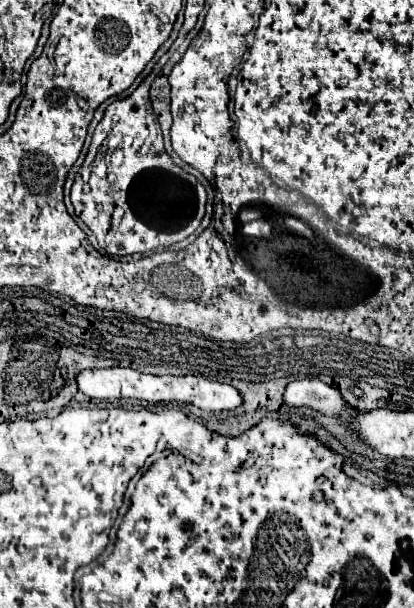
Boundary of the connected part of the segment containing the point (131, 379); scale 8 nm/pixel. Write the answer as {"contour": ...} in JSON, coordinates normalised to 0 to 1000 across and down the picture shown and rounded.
{"contour":[[[222,607],[222,610],[198,610],[188,620],[188,637],[203,650],[222,656],[285,656],[285,653],[309,653],[309,656],[338,656],[338,660],[440,660],[440,663],[469,663],[483,673],[498,676],[541,676],[541,673],[570,673],[585,663],[580,646],[546,630],[527,627],[502,627],[493,620],[377,620],[377,617],[348,617],[324,607]]]}

